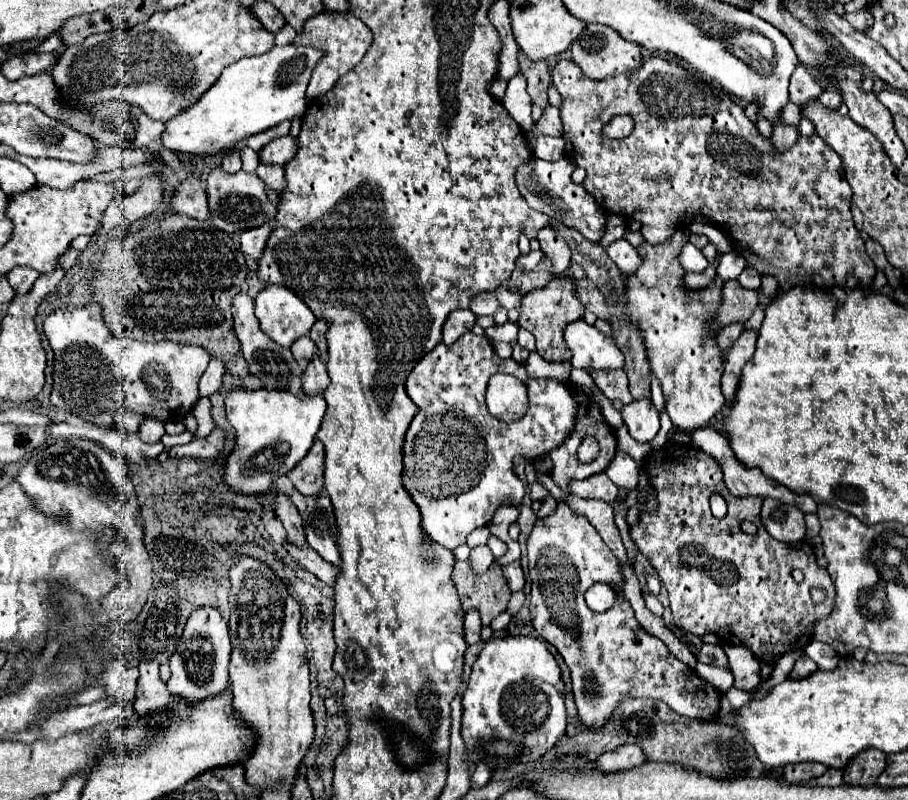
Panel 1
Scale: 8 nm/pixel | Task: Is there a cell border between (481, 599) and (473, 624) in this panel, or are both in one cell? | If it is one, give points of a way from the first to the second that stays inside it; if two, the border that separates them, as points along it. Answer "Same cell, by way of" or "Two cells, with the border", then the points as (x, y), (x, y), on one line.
Two cells, with the border (466, 613), (474, 609), (479, 610), (479, 612), (481, 613), (483, 627)

